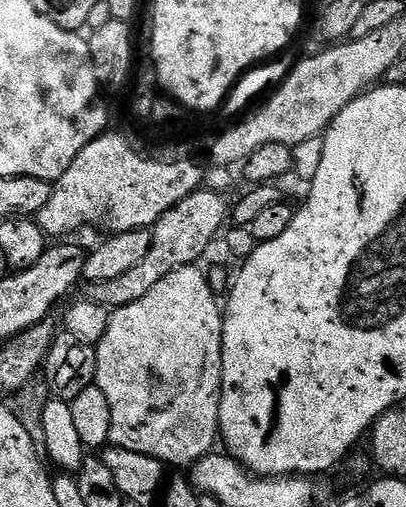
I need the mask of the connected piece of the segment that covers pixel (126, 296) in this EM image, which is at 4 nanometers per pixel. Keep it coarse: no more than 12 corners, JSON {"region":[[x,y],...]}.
{"region":[[202,187],[153,226],[151,251],[127,275],[90,284],[110,311],[198,264],[231,209]]}

